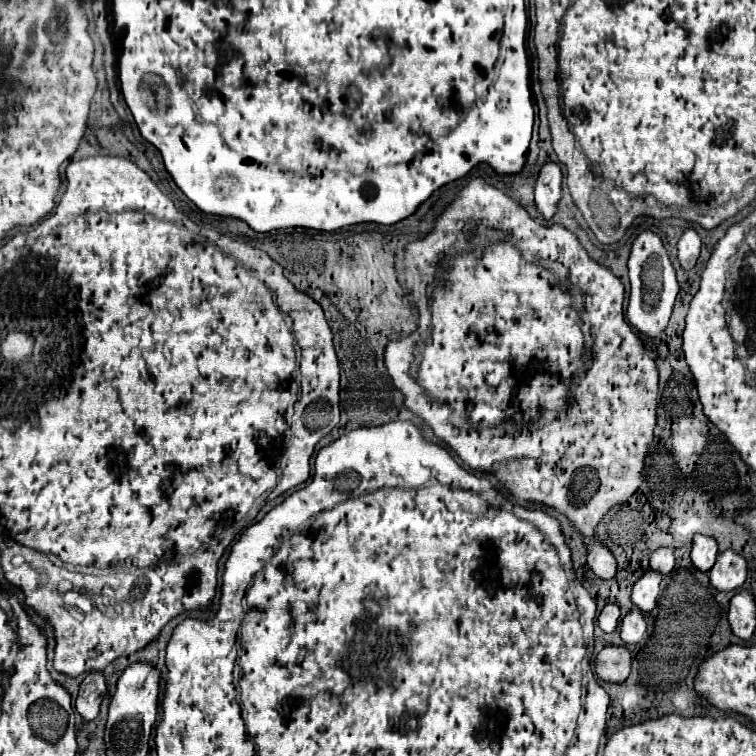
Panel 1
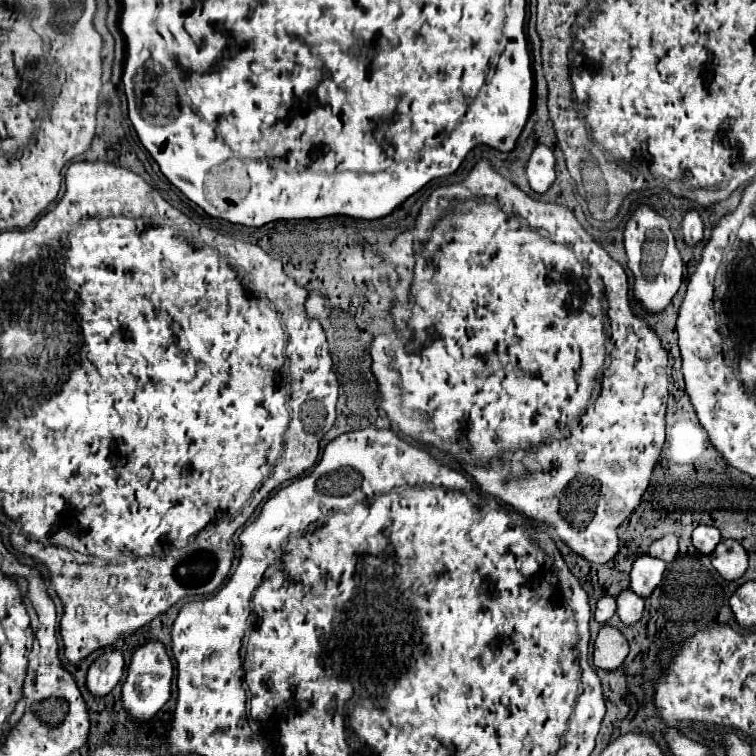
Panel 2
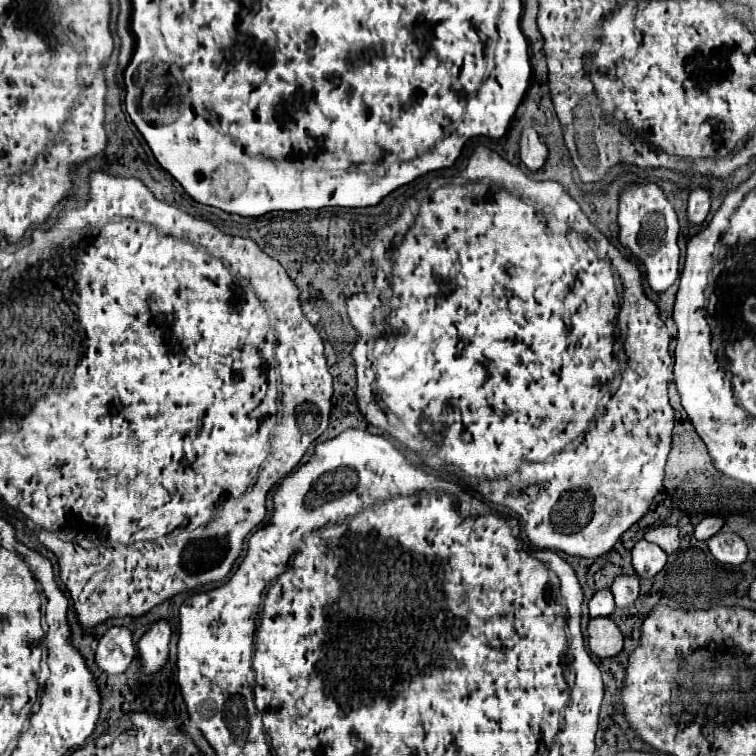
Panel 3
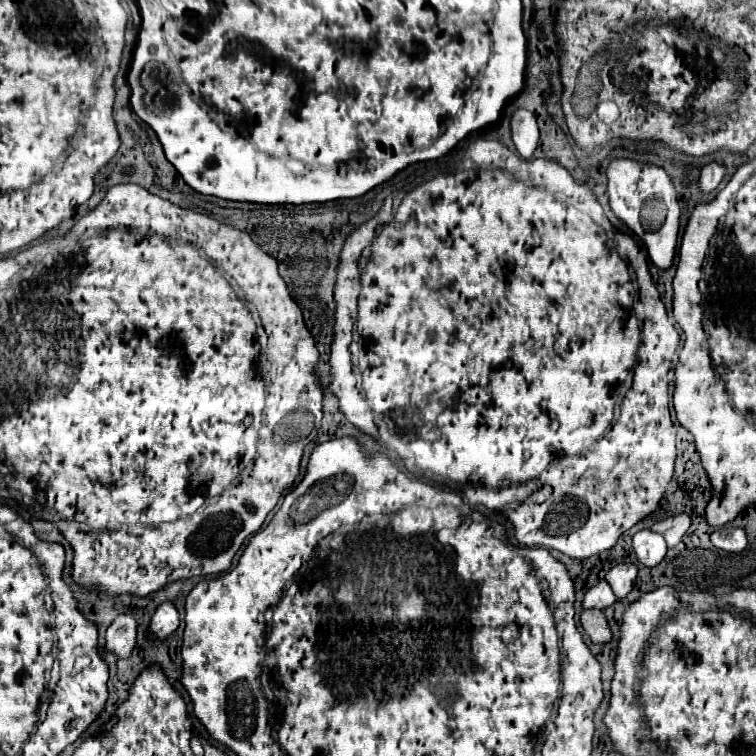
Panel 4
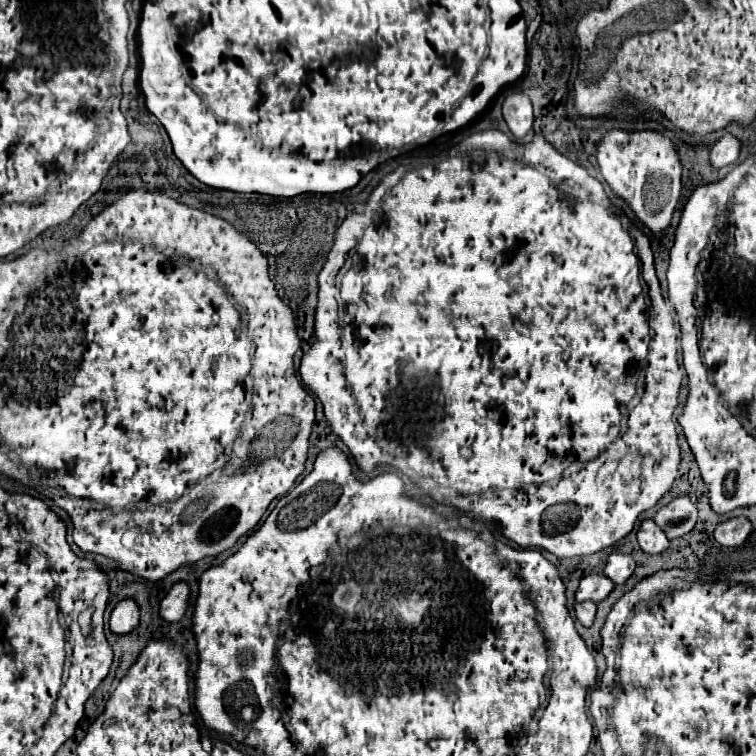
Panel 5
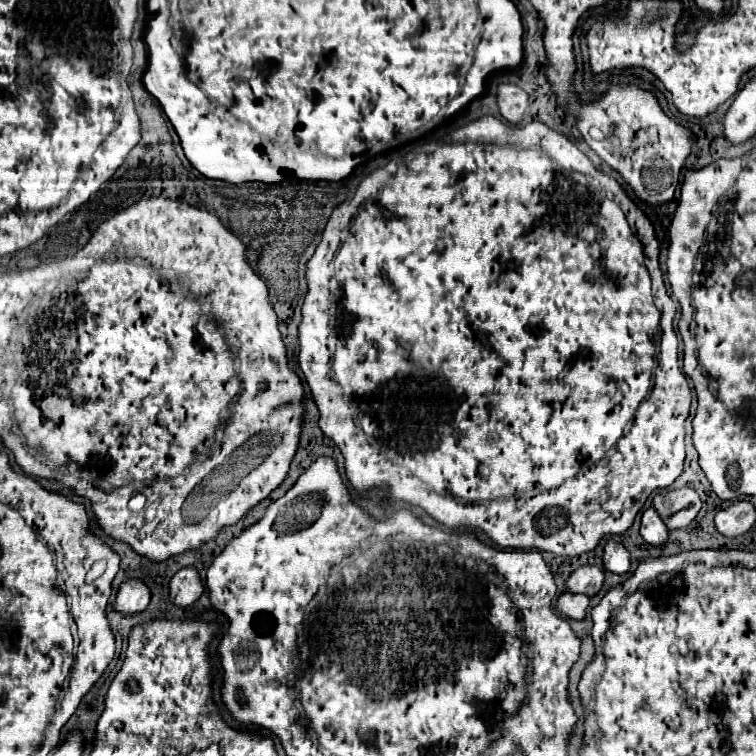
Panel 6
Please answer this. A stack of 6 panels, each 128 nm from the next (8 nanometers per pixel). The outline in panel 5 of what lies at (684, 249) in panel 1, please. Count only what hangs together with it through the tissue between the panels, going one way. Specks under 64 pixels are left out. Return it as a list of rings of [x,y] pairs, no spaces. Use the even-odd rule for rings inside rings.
[[[724,134],[710,150],[710,164],[712,168],[720,170],[728,164],[734,164],[740,152],[740,142],[732,134]]]

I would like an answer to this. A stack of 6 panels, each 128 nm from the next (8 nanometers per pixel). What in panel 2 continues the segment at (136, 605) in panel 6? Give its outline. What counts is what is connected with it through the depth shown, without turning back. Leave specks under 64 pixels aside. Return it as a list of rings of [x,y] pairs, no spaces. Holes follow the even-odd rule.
[[[120,650],[102,654],[88,670],[86,676],[86,688],[94,698],[106,696],[124,674],[124,656]]]

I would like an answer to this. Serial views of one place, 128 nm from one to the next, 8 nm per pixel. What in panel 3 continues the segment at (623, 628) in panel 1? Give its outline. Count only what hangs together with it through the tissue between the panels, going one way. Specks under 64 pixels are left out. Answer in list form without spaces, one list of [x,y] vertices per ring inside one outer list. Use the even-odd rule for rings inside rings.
[[[618,576],[612,584],[612,594],[614,602],[618,608],[628,610],[634,606],[636,598],[640,596],[640,584],[636,576]]]

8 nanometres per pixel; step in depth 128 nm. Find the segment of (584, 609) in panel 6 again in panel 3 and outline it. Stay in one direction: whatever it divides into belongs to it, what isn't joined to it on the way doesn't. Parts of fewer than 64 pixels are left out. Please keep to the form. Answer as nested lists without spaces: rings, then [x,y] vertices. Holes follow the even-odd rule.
[[[592,618],[588,624],[588,646],[598,658],[612,658],[622,652],[624,636],[610,618]]]

